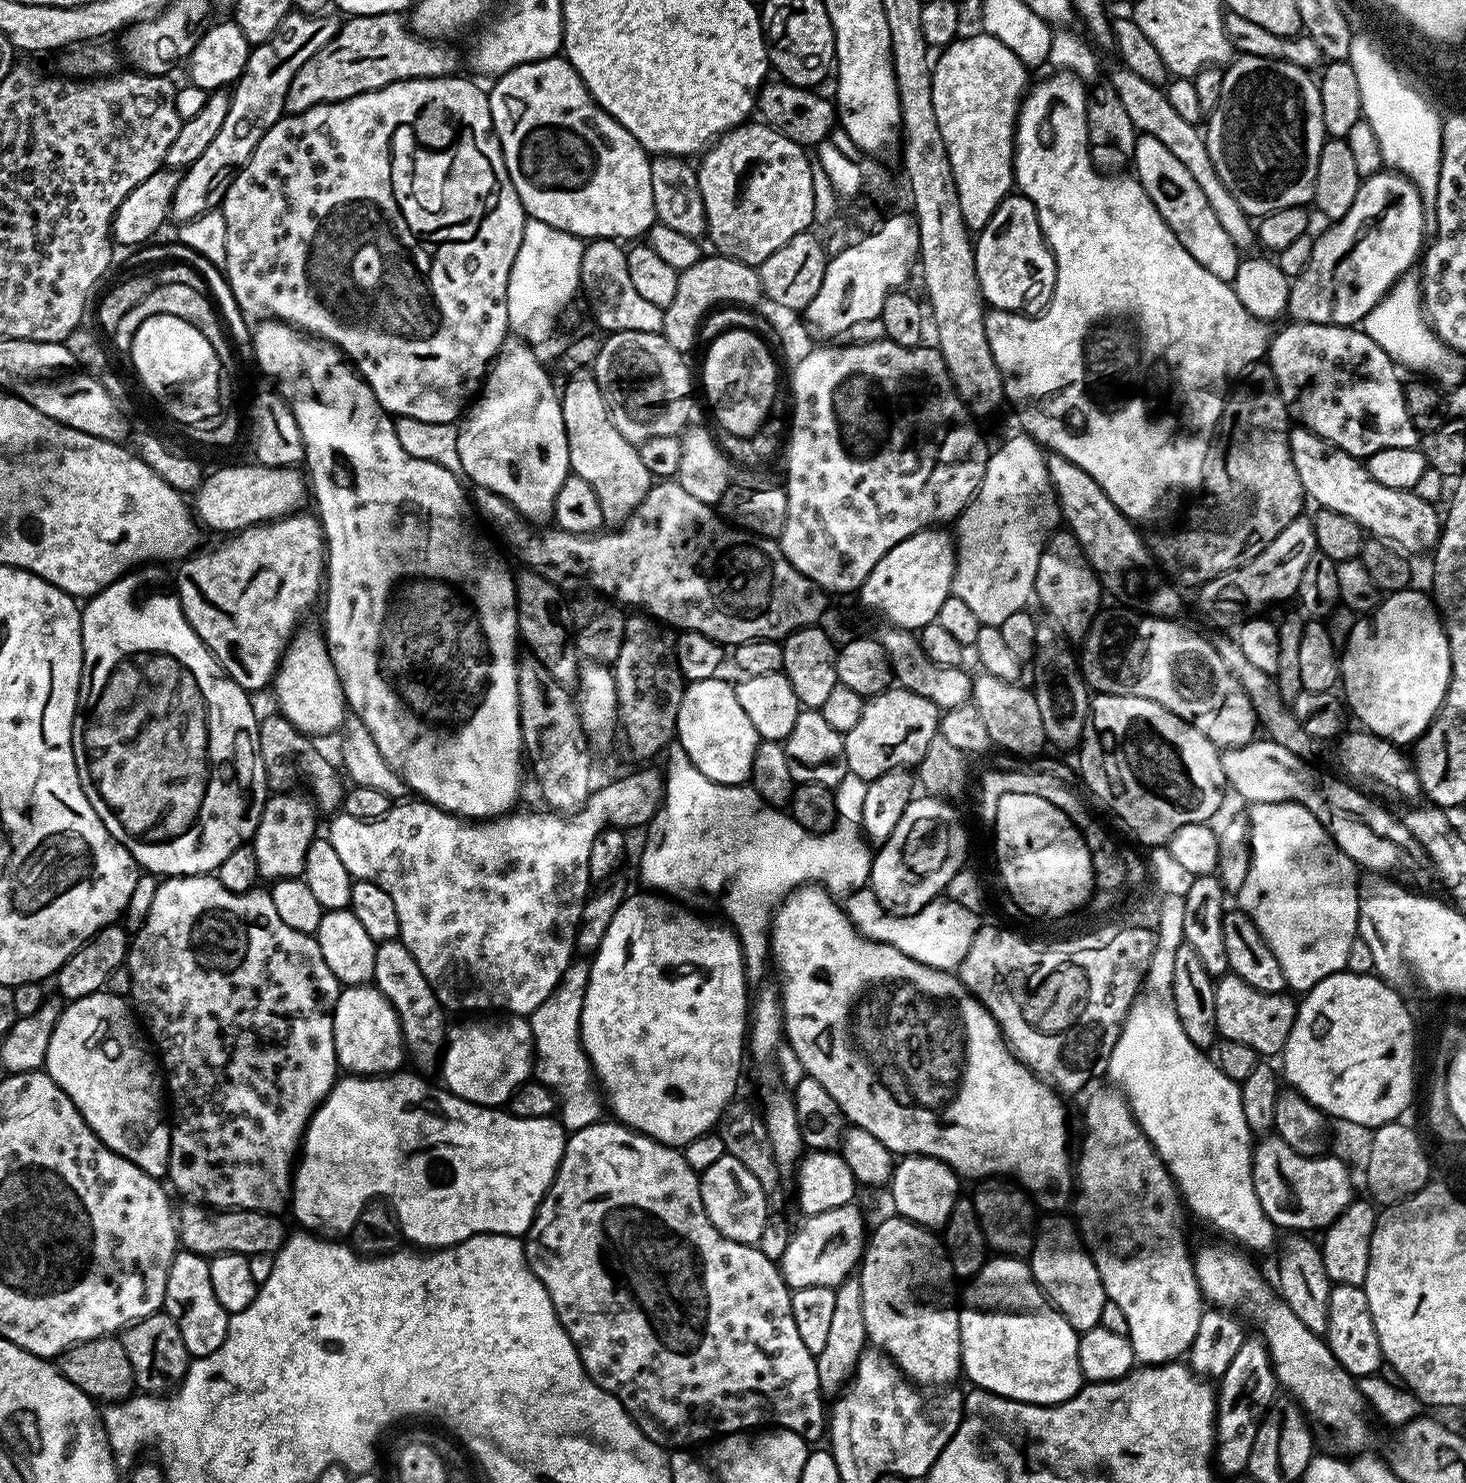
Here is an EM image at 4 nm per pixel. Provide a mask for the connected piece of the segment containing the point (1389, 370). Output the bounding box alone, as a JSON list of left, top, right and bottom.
[1267,322,1418,458]

